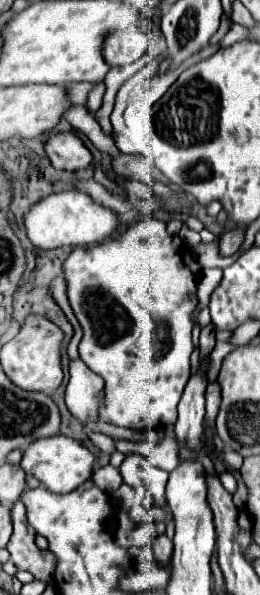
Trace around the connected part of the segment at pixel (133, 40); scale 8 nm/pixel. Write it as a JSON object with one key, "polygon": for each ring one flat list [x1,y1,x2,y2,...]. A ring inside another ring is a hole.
{"polygon":[[137,31,111,33,105,39,103,53,105,53,105,61,109,61,111,67,135,63,147,53,147,35]]}

